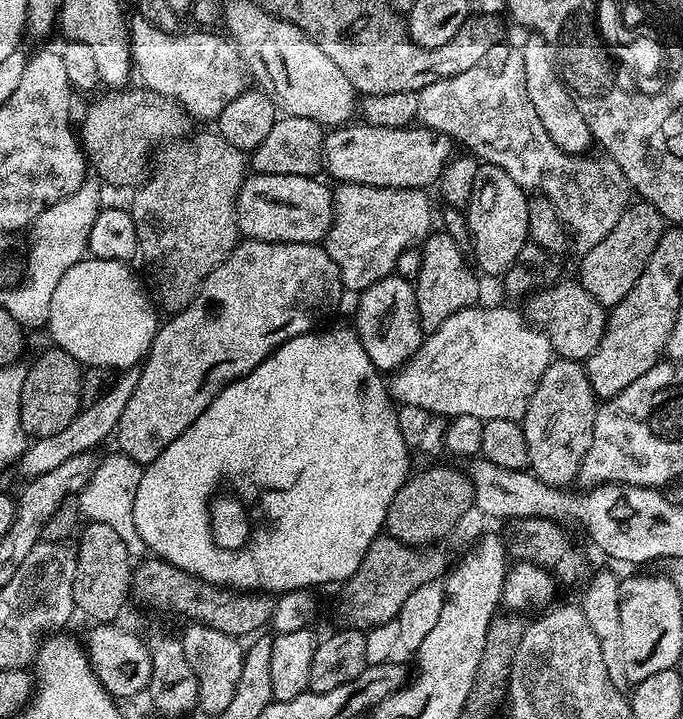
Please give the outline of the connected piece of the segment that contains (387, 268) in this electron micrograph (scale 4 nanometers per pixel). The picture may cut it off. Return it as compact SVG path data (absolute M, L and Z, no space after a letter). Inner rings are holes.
M365 184L335 185L332 193L334 218L322 247L334 258L334 266L340 271L340 281L350 293L365 292L374 282L393 275L396 272L398 258L404 251L415 249L433 231L432 204L428 201L429 193L418 188L375 188Z

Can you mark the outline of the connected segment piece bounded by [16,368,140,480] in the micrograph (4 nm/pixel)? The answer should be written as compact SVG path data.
M125 369L112 384L110 390L106 392L96 403L85 405L79 415L71 420L70 425L57 434L37 437L29 443L27 450L16 461L16 467L24 476L23 479L31 480L46 472L50 472L70 460L76 455L91 453L98 444L102 443L115 433L118 419L122 418L122 413L126 410L126 405L130 402L130 397L134 394L134 389L140 377L139 369Z

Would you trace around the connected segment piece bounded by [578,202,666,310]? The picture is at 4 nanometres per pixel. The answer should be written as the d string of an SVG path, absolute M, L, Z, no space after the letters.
M647 202L629 203L622 218L618 218L618 226L614 226L614 230L610 230L610 234L606 234L606 238L602 238L598 246L579 257L578 282L584 287L586 294L590 294L590 298L594 298L608 310L622 302L622 298L630 294L634 282L638 282L642 270L646 270L650 254L654 254L654 246L658 246L665 231L665 218L658 214L655 206Z

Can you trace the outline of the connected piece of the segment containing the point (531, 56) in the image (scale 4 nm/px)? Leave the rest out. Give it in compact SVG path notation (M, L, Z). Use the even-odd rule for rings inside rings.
M532 34L524 45L519 45L522 54L522 70L526 74L526 94L530 94L530 102L534 110L538 110L538 119L546 126L546 134L550 134L553 142L572 156L579 156L593 147L592 131L586 126L586 118L582 118L582 110L576 105L577 97L560 79L556 56L546 38Z

